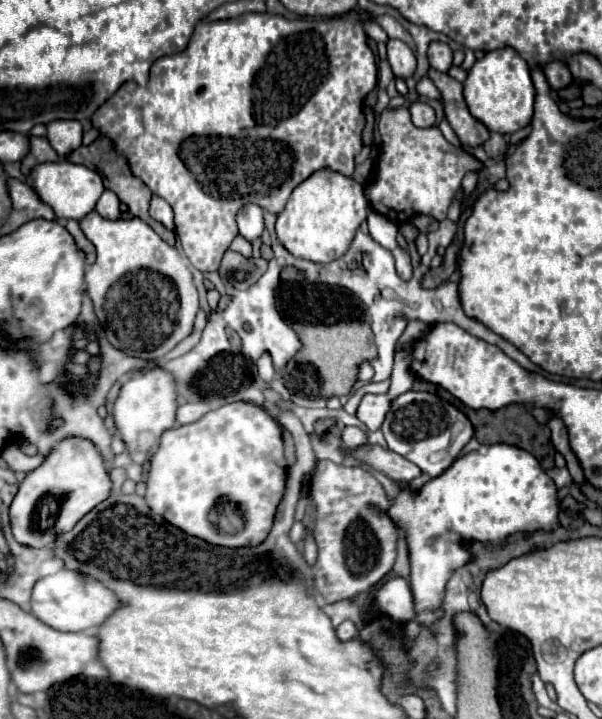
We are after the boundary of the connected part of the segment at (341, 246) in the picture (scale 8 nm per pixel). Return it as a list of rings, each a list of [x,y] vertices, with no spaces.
[[[320,171],[292,191],[286,209],[278,215],[276,233],[280,243],[294,257],[302,257],[314,263],[330,263],[348,251],[356,229],[362,221],[366,221],[368,213],[370,203],[360,183],[334,171]]]

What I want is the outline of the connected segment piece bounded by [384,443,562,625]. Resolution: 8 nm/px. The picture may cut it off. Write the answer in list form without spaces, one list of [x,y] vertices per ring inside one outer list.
[[[506,443],[490,445],[486,453],[472,451],[458,457],[442,475],[426,481],[418,491],[412,491],[408,483],[400,483],[400,493],[392,499],[390,507],[384,513],[392,517],[396,527],[406,533],[410,553],[410,587],[414,593],[416,619],[424,625],[432,625],[436,619],[440,619],[440,603],[444,597],[446,581],[456,569],[472,561],[472,553],[462,545],[466,537],[472,537],[472,541],[480,541],[484,545],[504,545],[510,535],[520,531],[526,531],[530,535],[536,531],[554,531],[558,527],[560,511],[558,489],[540,467],[536,457],[520,447]]]

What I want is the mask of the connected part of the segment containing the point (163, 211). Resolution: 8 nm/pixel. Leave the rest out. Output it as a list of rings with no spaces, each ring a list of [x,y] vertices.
[[[158,195],[152,197],[152,201],[150,201],[150,215],[156,221],[164,223],[168,229],[174,231],[174,215],[172,215],[172,209],[170,209],[170,205],[162,197],[158,197]]]

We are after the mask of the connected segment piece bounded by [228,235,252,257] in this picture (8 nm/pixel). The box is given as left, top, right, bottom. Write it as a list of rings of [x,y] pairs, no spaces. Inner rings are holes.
[[[238,235],[238,237],[232,241],[232,245],[230,245],[228,249],[230,249],[230,251],[238,251],[238,253],[242,253],[244,257],[250,257],[250,255],[252,255],[250,241],[246,241],[242,235]]]

